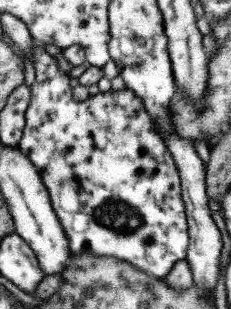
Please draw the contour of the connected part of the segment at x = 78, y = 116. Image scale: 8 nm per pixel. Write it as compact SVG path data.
M32 39L32 57L34 66L34 81L30 86L30 100L24 111L23 133L18 139L17 147L24 153L25 157L33 164L40 175L43 185L48 191L51 207L63 228L65 237L68 239L68 250L70 255L80 256L89 252L96 256L111 256L124 262L129 262L142 272L153 276L156 280L165 281L164 277L169 273L173 263L186 257L188 246L188 229L184 212L184 205L180 196L180 179L173 158L167 151L159 134L155 133L152 119L145 111L143 102L131 92L124 88L121 91L106 89L104 93L88 96L83 101L75 101L71 96L71 88L68 84L69 76L57 67L54 57L43 50L43 44Z

